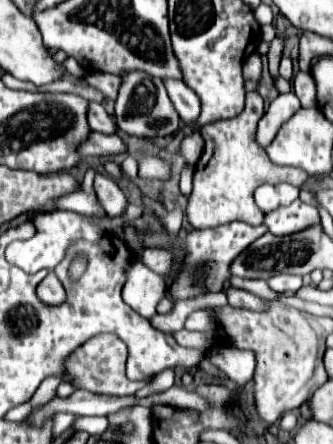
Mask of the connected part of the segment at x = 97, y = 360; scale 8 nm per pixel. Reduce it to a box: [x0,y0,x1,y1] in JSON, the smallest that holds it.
[64,335,152,395]

